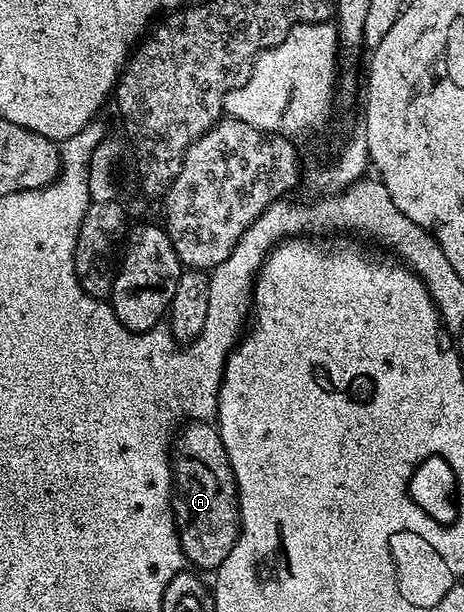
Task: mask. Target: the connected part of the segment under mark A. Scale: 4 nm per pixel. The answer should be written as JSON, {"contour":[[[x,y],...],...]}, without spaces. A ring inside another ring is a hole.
{"contour":[[[189,421],[175,435],[172,513],[176,515],[180,550],[193,567],[201,566],[196,567],[201,571],[215,571],[222,560],[230,556],[230,548],[234,548],[234,544],[240,539],[240,501],[236,495],[236,477],[230,468],[220,431],[211,421]]]}

